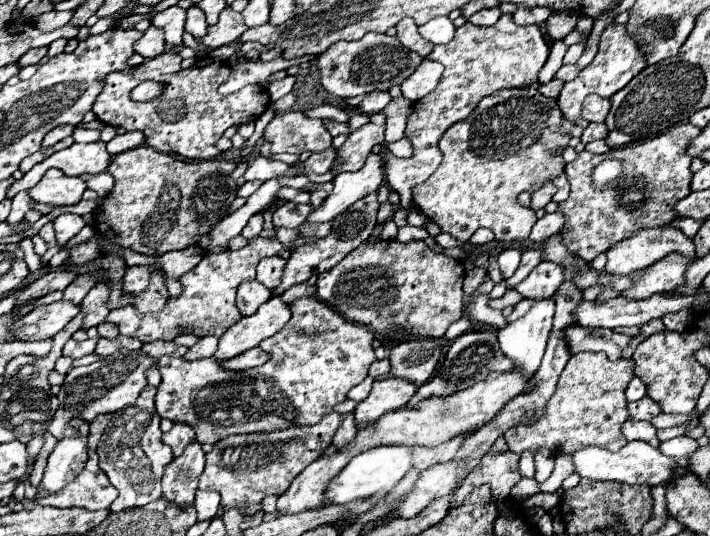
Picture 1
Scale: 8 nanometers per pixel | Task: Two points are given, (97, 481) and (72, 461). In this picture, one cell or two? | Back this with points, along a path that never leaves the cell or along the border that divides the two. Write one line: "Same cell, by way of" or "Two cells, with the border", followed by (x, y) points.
Two cells, with the border (39, 492), (60, 492), (63, 488), (67, 487), (67, 484), (75, 481), (75, 478), (83, 471), (88, 460), (87, 438)

